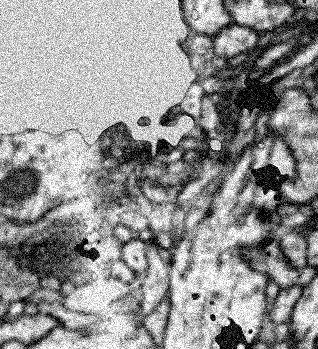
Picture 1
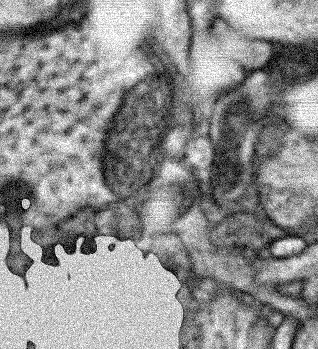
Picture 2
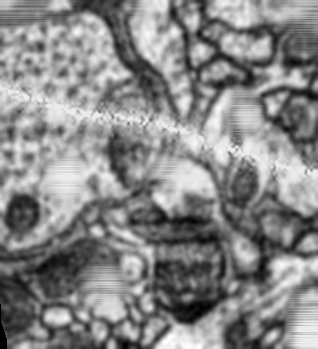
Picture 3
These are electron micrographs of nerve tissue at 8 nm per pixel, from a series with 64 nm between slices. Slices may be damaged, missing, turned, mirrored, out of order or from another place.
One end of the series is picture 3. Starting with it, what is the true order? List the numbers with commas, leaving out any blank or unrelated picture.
3, 2, 1

